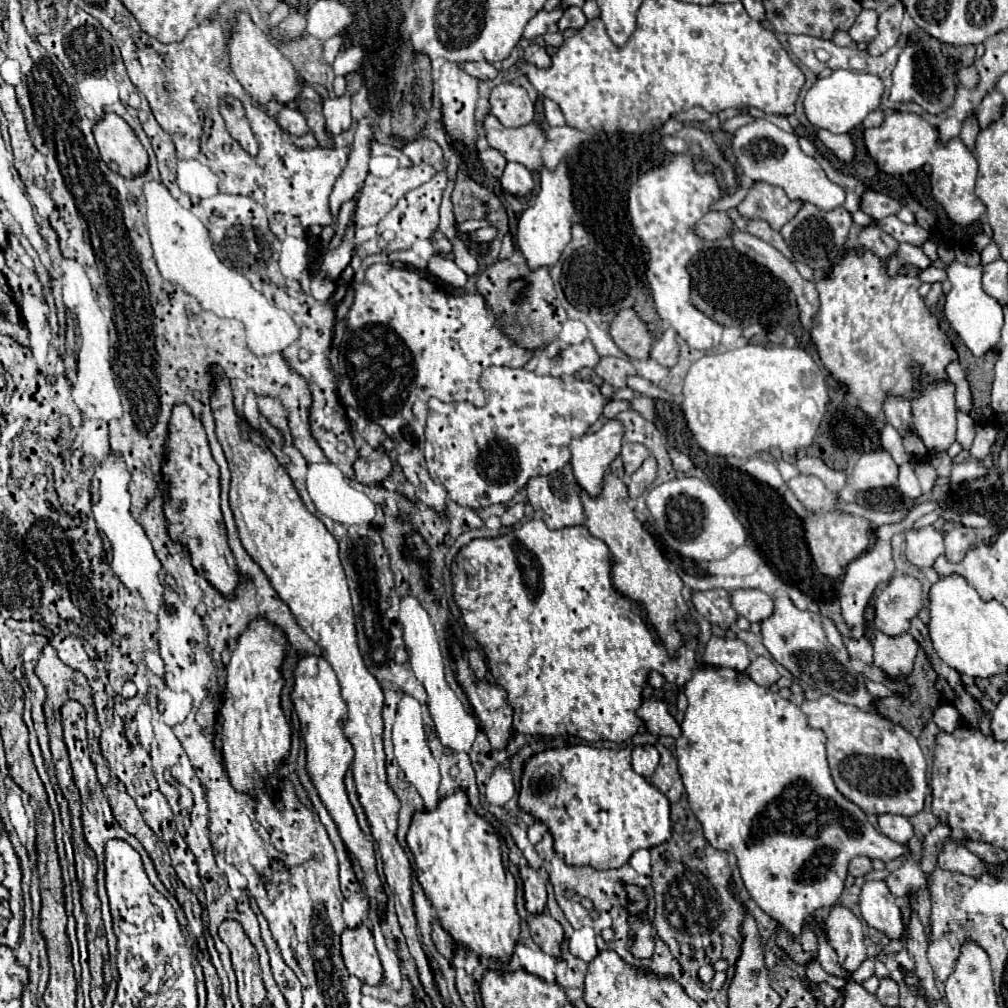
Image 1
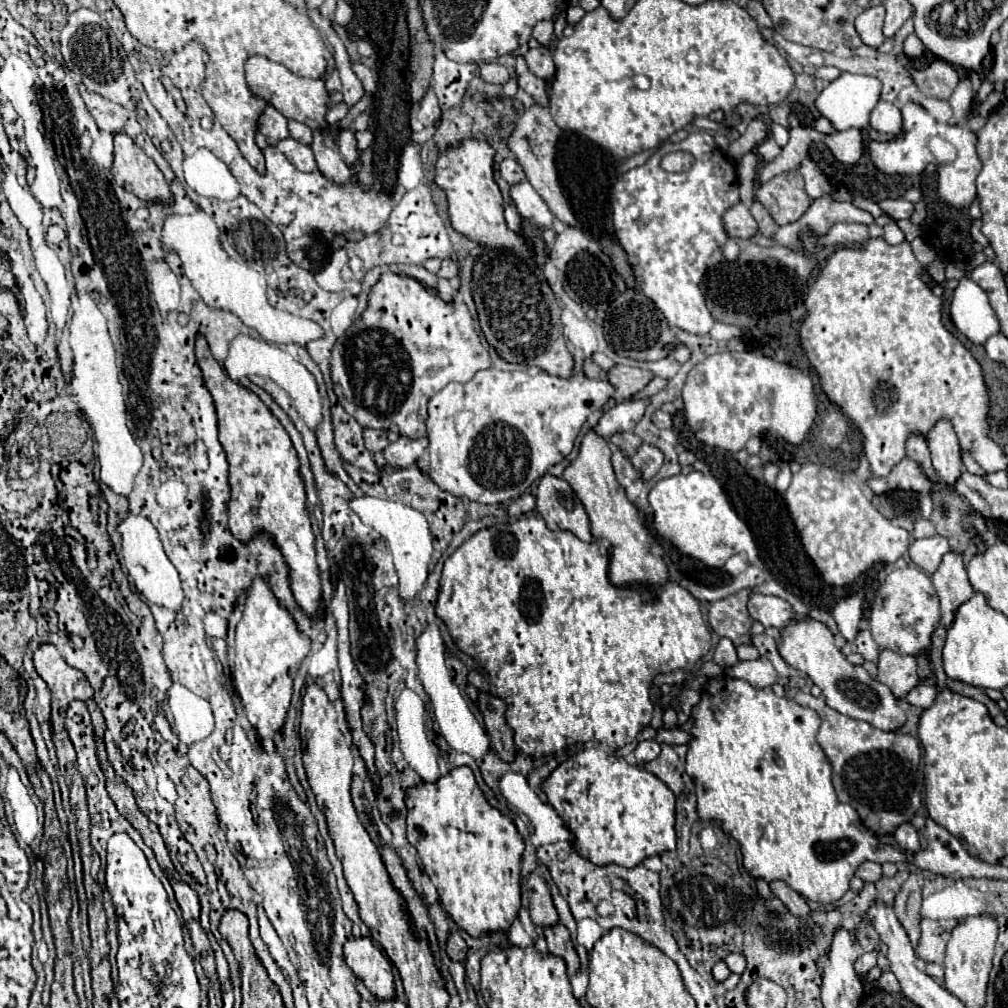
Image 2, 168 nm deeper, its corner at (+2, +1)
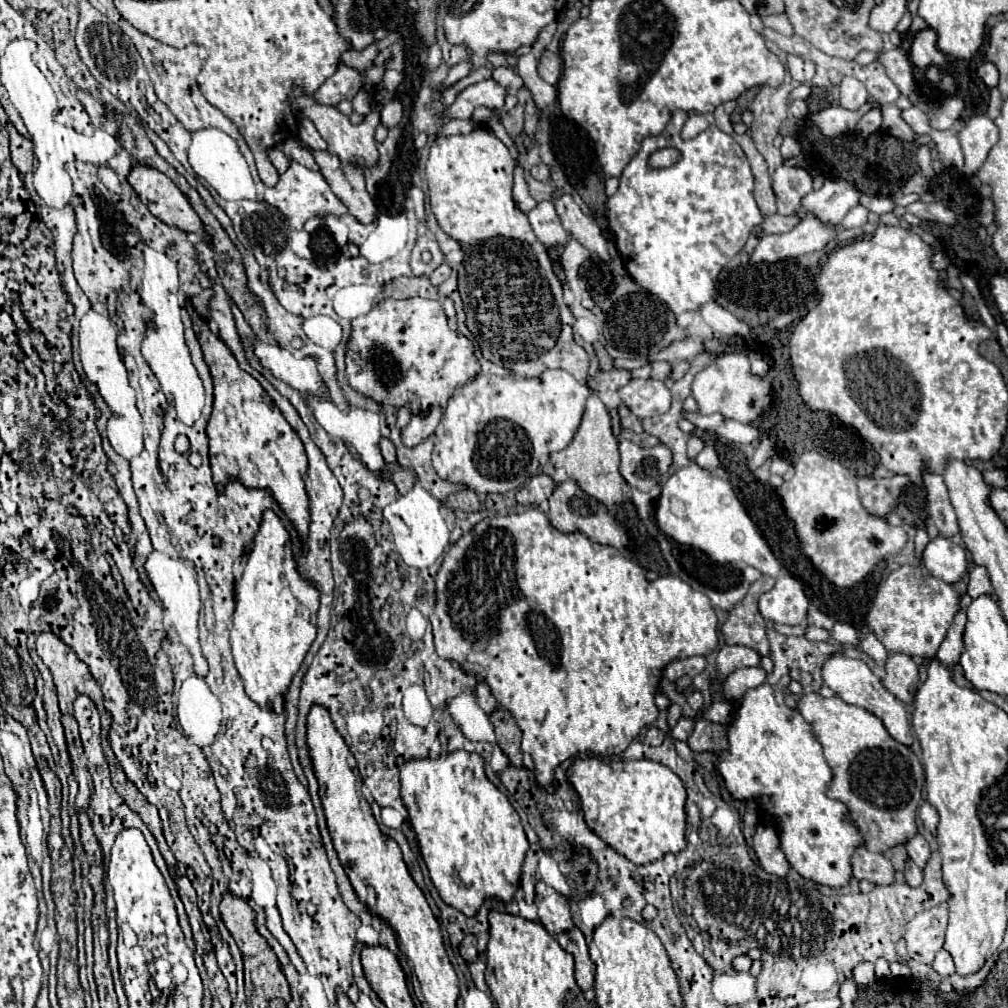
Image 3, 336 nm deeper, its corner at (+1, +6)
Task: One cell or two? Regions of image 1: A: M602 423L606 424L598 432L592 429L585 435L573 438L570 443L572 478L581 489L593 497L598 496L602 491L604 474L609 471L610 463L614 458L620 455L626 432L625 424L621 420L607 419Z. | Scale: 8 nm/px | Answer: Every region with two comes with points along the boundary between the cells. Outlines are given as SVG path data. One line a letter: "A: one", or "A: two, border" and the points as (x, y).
A: one

